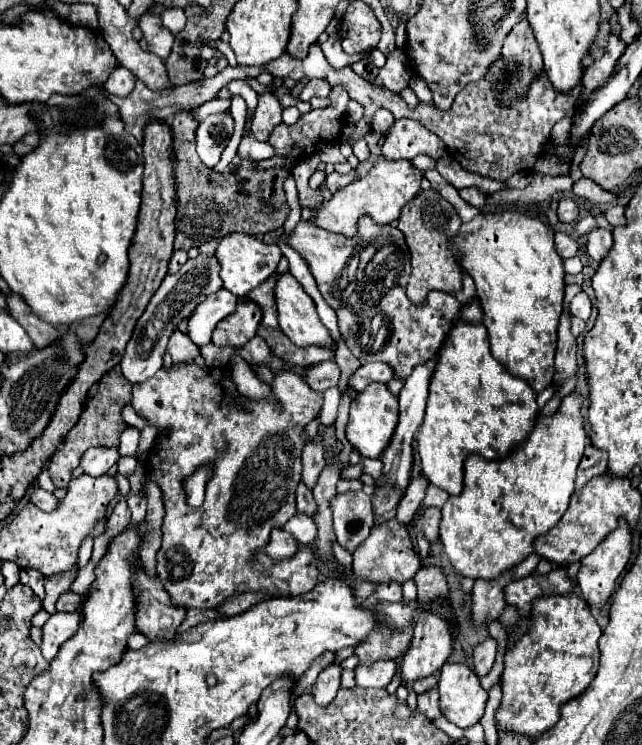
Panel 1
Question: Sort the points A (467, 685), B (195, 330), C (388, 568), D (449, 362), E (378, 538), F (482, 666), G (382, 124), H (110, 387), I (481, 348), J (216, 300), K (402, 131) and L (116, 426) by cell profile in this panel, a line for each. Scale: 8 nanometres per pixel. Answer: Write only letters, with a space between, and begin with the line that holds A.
A
B J
C E
D I
F
G
H L
K

